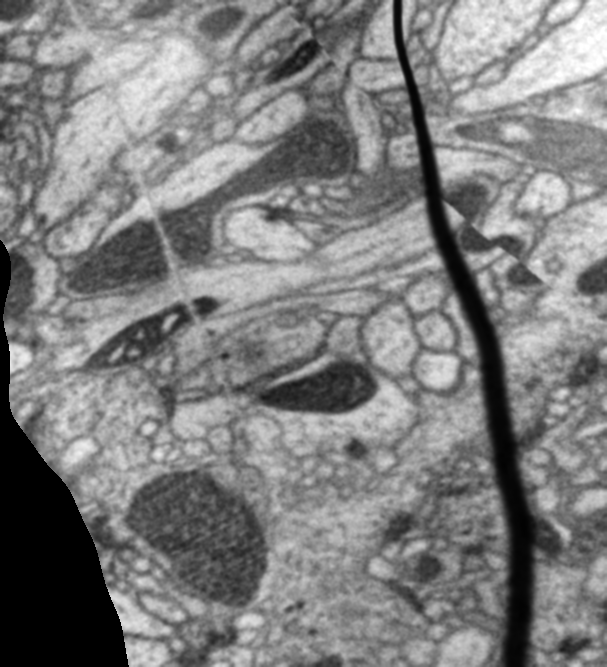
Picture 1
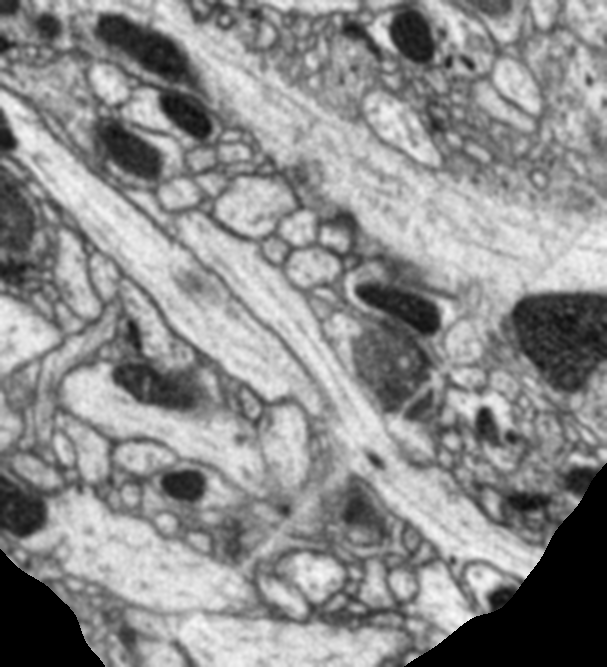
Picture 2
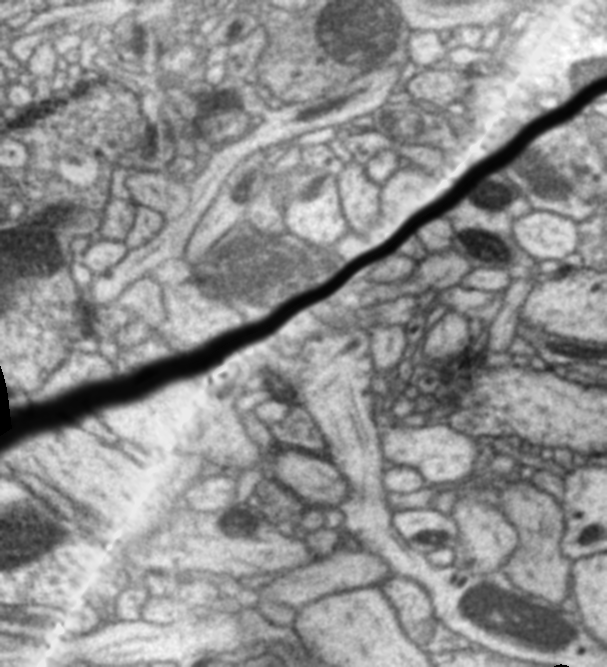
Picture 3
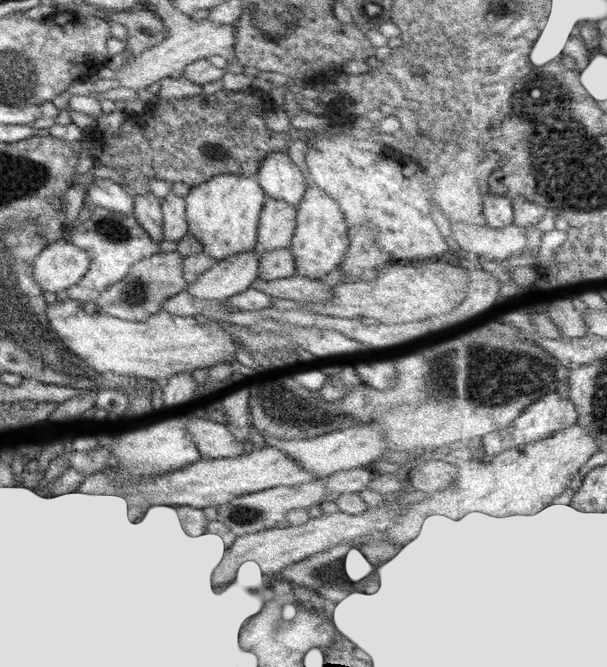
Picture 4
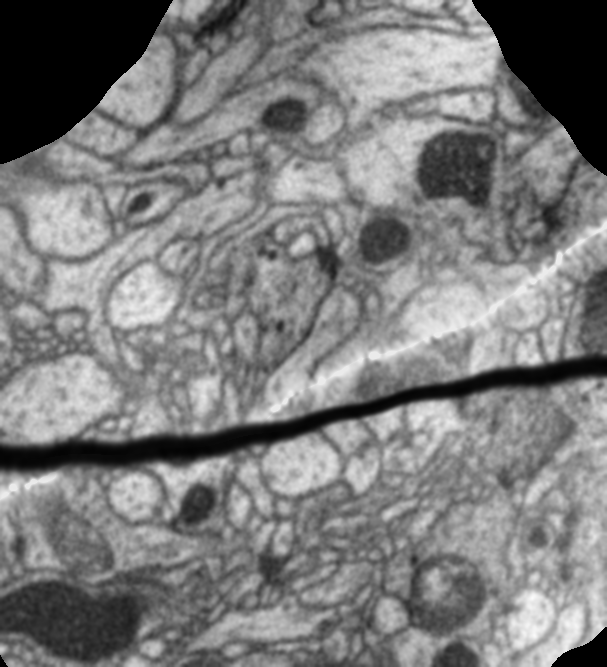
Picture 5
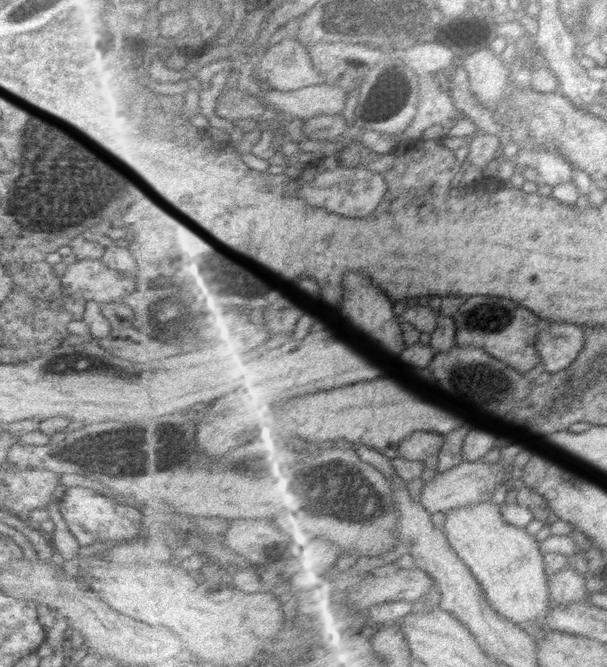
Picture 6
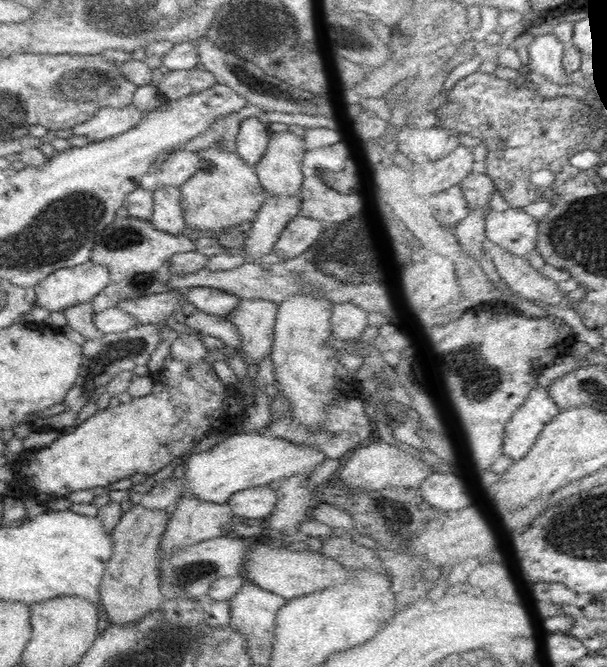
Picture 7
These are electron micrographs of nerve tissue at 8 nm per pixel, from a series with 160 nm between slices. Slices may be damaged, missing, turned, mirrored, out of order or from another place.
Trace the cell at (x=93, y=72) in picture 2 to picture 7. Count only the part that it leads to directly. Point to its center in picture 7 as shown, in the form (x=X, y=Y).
(x=70, y=286)

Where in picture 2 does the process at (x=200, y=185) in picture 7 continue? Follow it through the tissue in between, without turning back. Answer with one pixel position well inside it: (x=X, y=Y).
(x=251, y=207)

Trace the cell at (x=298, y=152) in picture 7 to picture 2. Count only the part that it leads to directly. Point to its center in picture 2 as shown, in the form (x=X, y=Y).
(x=299, y=229)

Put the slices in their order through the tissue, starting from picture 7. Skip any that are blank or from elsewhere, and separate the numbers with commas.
7, 3, 5, 4, 1, 6, 2

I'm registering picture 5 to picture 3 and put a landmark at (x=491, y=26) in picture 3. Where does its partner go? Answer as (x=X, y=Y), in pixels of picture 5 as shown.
(x=331, y=666)

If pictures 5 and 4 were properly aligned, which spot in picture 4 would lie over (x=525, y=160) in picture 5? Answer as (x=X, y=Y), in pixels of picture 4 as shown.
(x=564, y=321)

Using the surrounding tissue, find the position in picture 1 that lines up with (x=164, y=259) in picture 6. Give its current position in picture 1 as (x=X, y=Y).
(x=261, y=406)

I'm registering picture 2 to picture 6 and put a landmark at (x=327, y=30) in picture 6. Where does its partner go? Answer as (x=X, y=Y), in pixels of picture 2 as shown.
(x=504, y=16)

